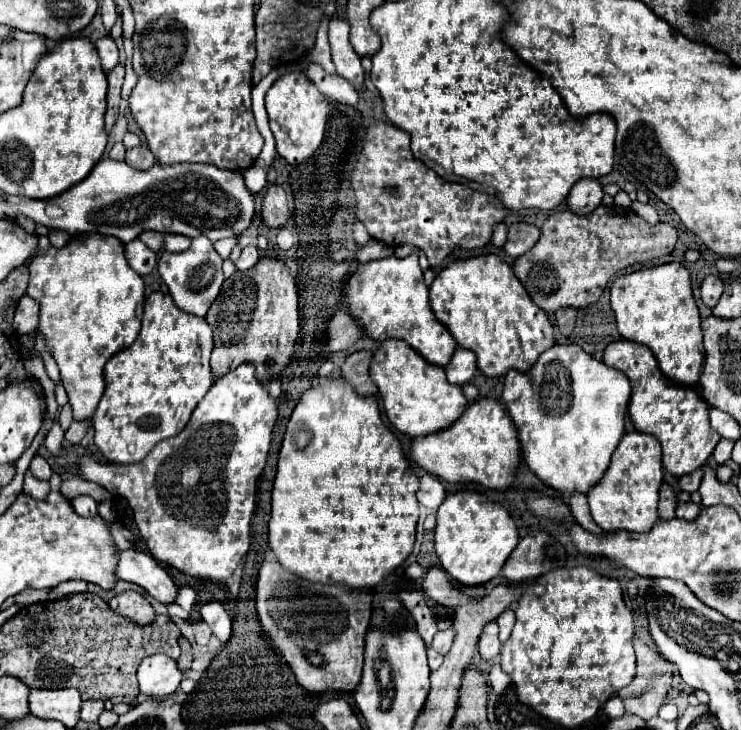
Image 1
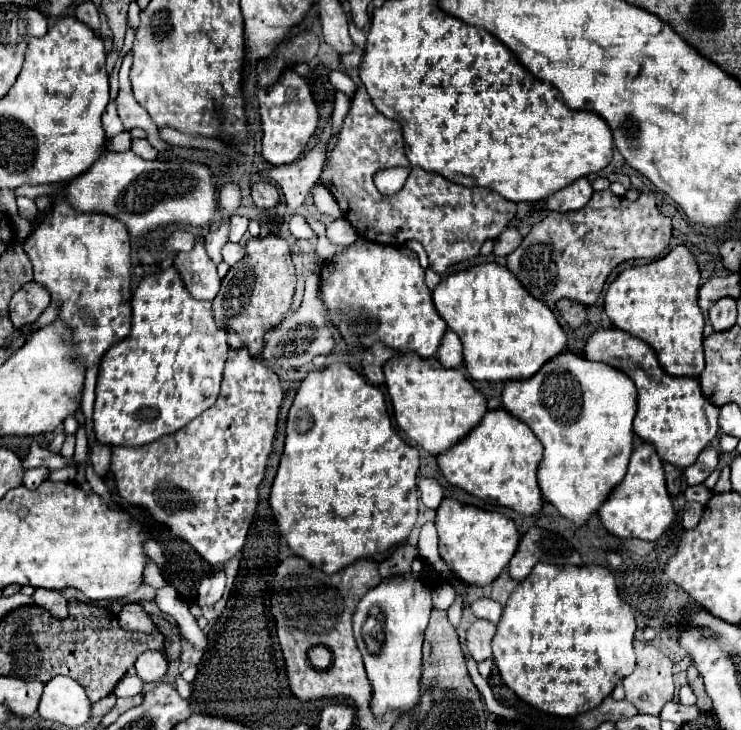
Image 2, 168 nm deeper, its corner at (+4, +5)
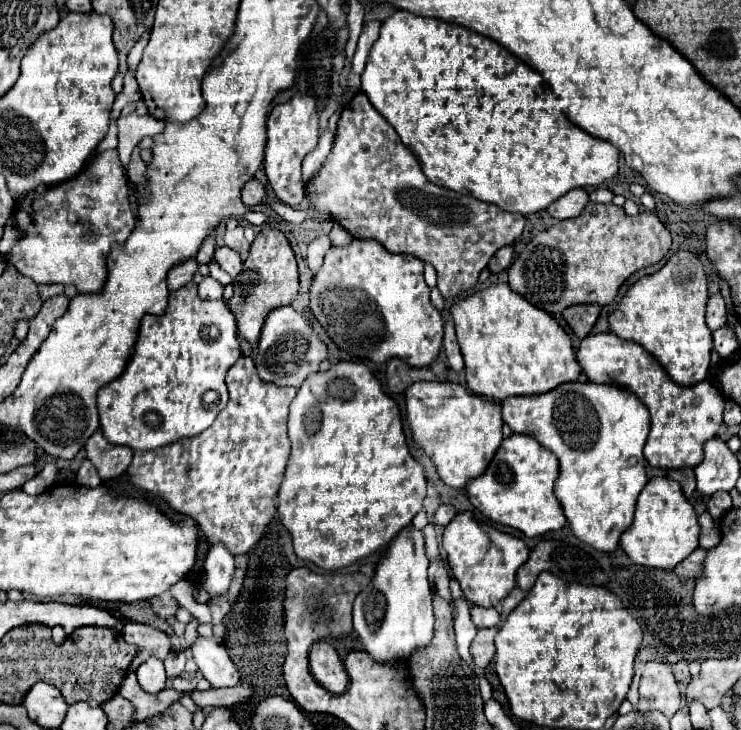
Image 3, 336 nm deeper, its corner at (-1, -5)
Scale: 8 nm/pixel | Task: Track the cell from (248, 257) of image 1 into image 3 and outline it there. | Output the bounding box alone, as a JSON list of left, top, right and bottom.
[213,246,241,278]

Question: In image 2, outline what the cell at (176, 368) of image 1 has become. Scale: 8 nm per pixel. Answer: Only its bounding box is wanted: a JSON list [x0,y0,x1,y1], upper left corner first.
[94,268,230,446]

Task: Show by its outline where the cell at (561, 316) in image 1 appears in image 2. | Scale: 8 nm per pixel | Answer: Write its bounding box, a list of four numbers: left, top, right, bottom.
[556,300,586,328]

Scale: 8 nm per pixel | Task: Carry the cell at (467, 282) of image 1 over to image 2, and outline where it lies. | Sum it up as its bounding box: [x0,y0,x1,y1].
[432,262,566,382]

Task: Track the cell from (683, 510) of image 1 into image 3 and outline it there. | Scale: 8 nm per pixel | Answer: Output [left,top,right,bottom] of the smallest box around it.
[699,512,721,550]

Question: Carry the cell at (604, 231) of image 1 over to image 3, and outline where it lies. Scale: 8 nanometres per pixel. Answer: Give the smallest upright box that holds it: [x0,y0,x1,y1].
[509,202,671,316]

